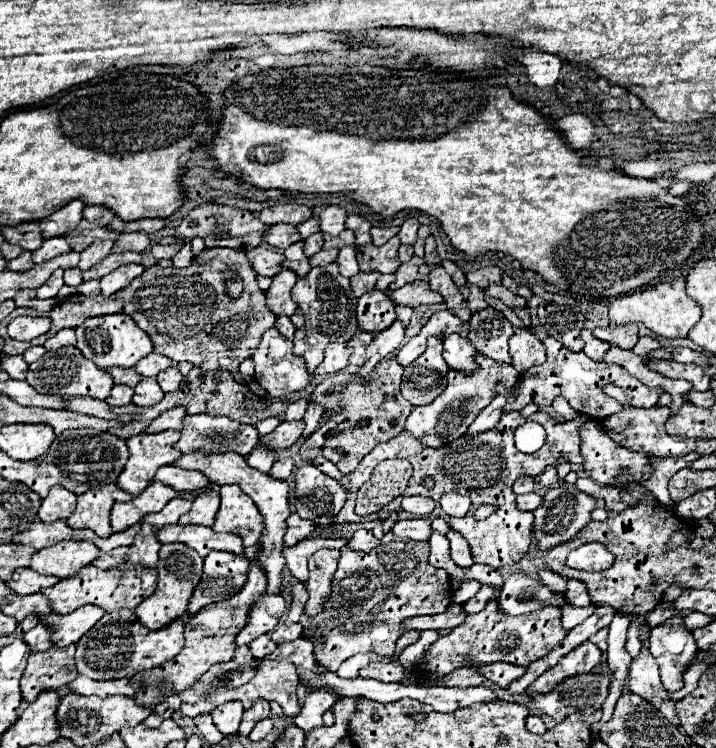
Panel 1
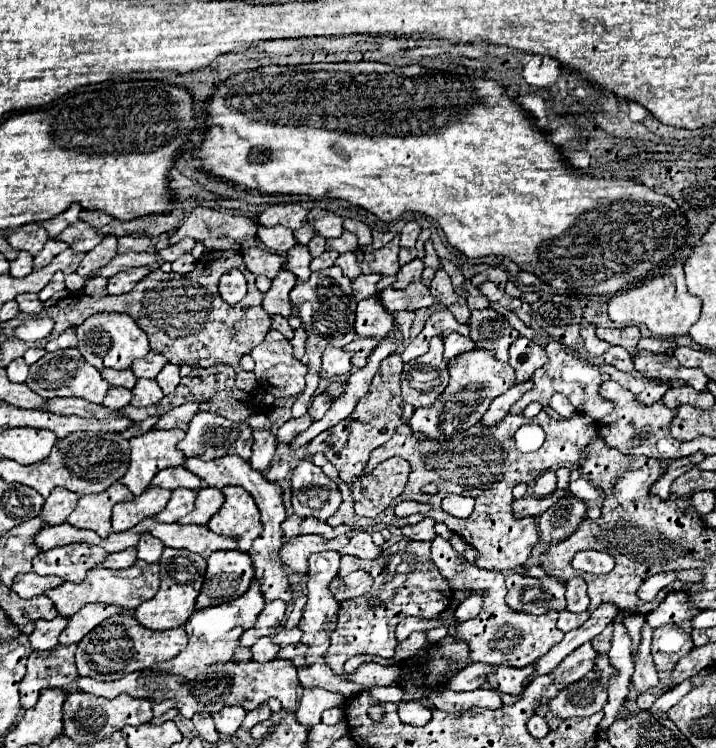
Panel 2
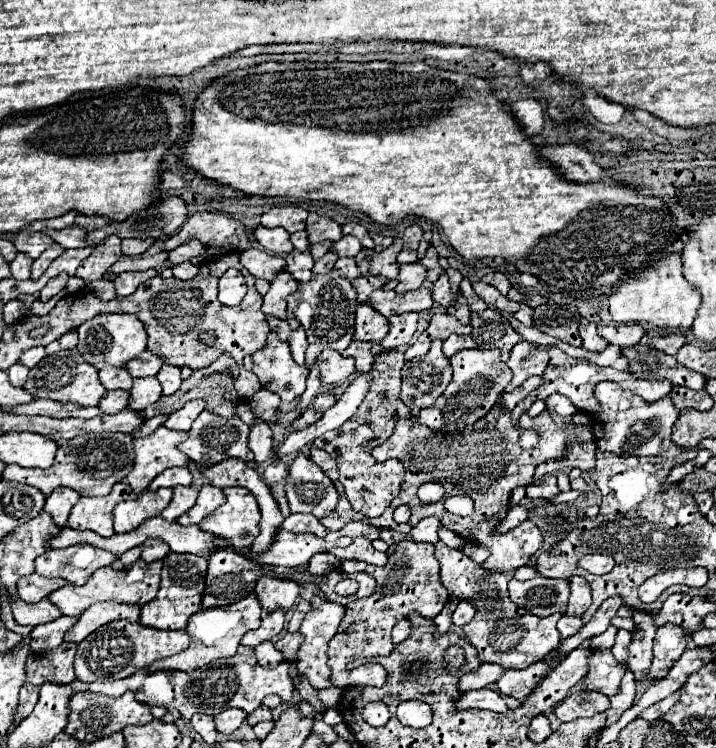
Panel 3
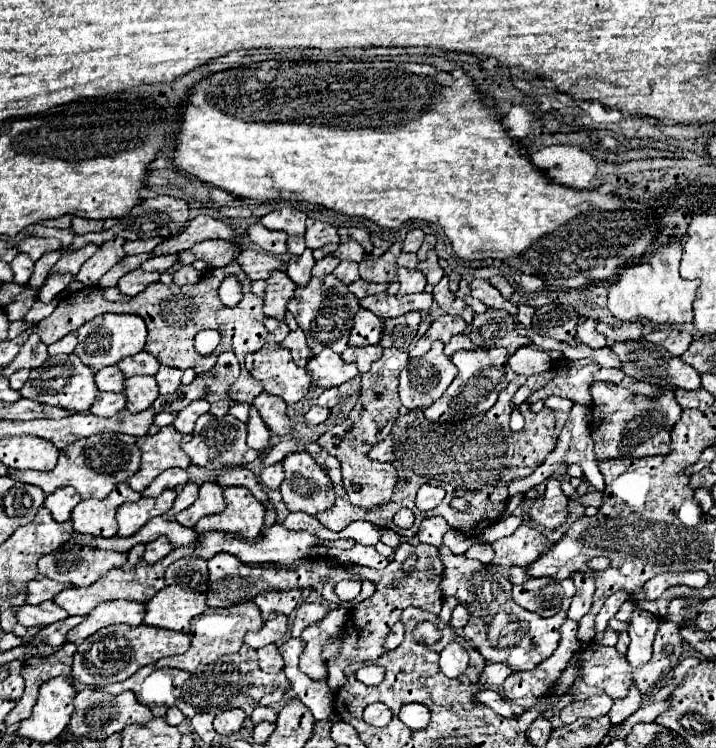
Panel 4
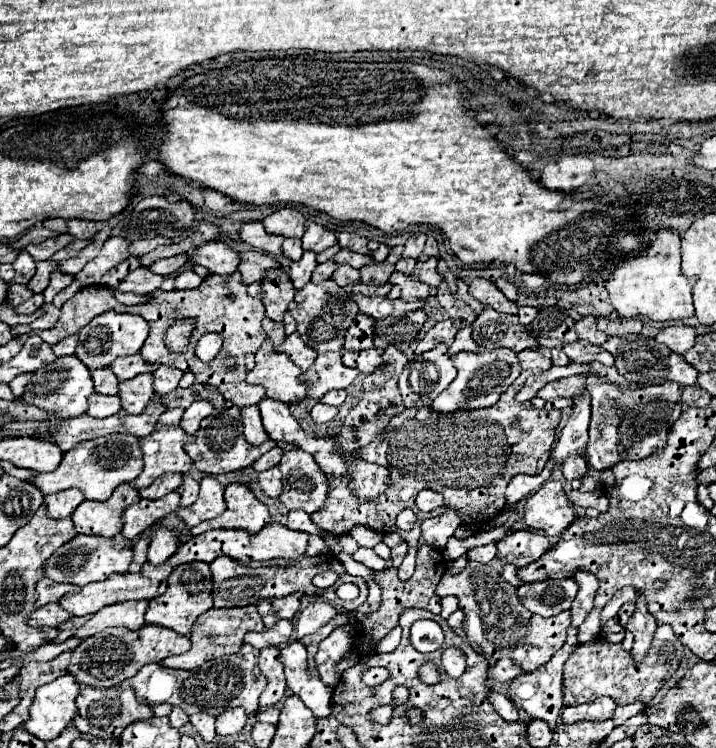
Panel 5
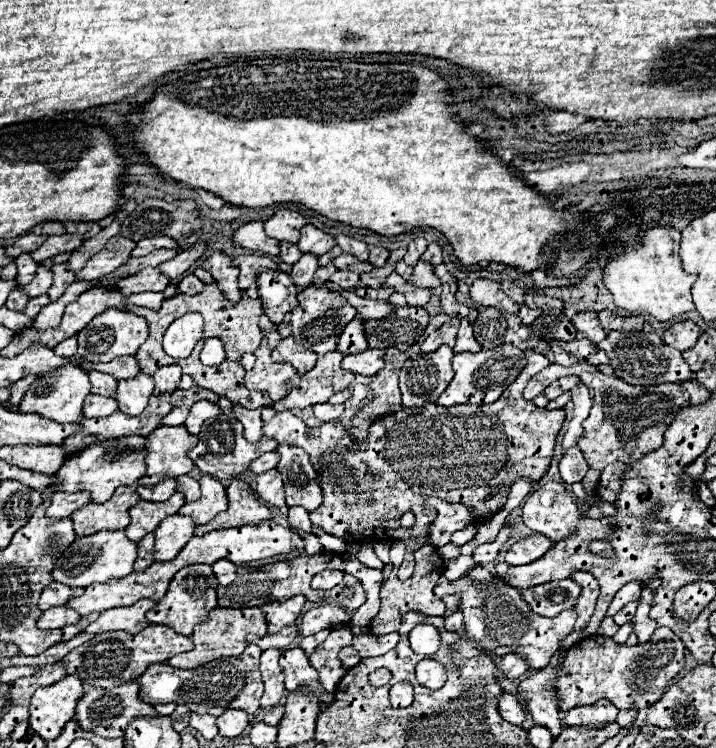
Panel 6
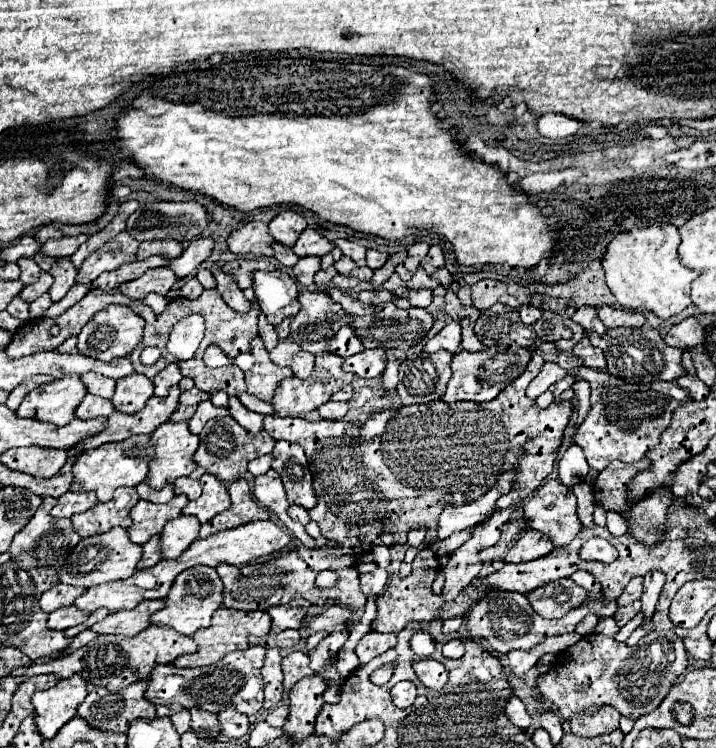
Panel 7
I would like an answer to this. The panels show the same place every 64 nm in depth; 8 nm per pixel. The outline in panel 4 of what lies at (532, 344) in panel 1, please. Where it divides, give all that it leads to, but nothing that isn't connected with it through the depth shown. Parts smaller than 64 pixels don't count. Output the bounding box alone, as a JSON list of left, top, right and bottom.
[306,346,556,566]

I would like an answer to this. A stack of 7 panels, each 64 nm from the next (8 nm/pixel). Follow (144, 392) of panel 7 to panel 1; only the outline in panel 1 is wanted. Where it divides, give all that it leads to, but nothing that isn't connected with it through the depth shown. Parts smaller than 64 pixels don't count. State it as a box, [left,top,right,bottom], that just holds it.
[134,378,164,406]

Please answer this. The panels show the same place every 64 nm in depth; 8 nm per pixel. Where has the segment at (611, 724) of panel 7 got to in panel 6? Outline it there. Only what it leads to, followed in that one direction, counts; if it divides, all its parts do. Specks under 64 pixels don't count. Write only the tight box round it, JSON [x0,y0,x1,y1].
[564,700,618,728]

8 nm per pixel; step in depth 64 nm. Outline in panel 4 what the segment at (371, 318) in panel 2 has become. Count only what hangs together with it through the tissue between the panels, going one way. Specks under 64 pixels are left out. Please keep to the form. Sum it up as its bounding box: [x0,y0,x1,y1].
[350,308,384,346]

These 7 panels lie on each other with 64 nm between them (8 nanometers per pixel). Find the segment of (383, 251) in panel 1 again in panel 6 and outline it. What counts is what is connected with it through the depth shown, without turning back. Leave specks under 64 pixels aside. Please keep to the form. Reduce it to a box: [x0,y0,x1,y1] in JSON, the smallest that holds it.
[358,248,406,288]

